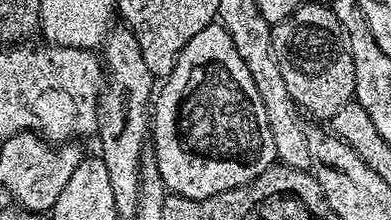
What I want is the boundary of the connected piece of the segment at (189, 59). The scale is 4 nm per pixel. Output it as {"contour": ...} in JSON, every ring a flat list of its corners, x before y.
{"contour":[[221,23,204,27,204,31,192,35,192,39,188,39,188,43,180,51,180,55,176,59,176,67,170,72,170,76,161,82,160,92,152,105,152,156,158,165,162,182,165,183,167,190,171,194,185,197,187,201,203,201,217,193,240,187,244,183,256,179,256,175,263,173,269,165,275,164,272,131,268,127,268,111,260,99,260,91,256,91,256,83,252,83,252,75,248,72,248,67,244,67,244,59,240,59,236,46,232,44,232,35,228,35,228,31,224,31]]}

